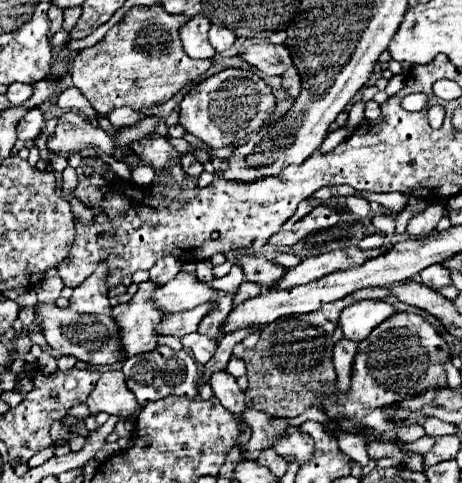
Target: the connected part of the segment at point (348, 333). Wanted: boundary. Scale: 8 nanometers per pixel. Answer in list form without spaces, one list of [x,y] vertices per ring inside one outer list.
[[[360,301],[350,307],[346,307],[340,313],[338,325],[342,329],[344,339],[350,341],[362,341],[370,335],[370,331],[388,319],[394,313],[394,307],[390,303],[380,303],[380,301]]]

